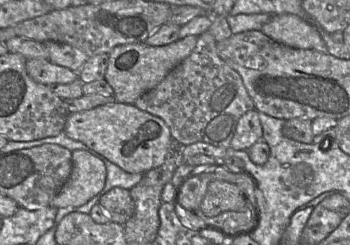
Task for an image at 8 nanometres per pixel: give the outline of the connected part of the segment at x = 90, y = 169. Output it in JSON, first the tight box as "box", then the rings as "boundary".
{"box":[49,150,106,208],"boundary":[[[84,150],[72,151],[72,171],[49,207],[65,208],[84,205],[102,191],[106,181],[104,163]]]}

